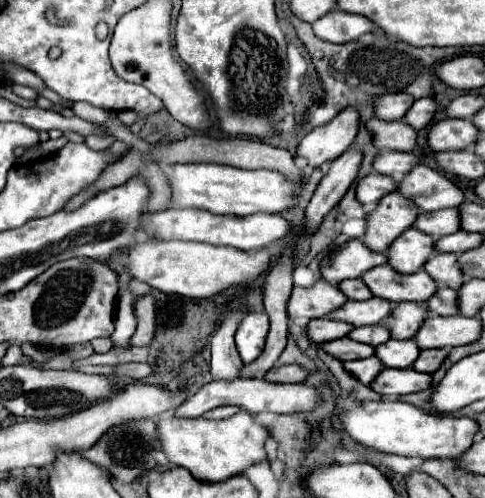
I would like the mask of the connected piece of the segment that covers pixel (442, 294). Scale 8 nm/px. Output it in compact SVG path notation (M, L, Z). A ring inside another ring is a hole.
M438 288L438 292L426 302L428 310L438 316L454 316L460 314L458 310L458 290L452 288Z

